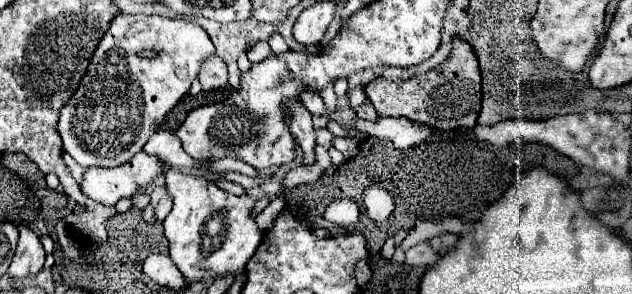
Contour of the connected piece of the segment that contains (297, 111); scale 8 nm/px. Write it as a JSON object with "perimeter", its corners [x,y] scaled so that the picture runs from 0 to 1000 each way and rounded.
{"perimeter":[[[453,344],[449,364],[459,364],[459,384],[456,384],[462,398],[459,439],[481,514],[481,554],[494,554],[497,548],[494,500],[497,500],[497,473],[500,473],[497,432],[494,432],[494,391],[475,344]]]}

